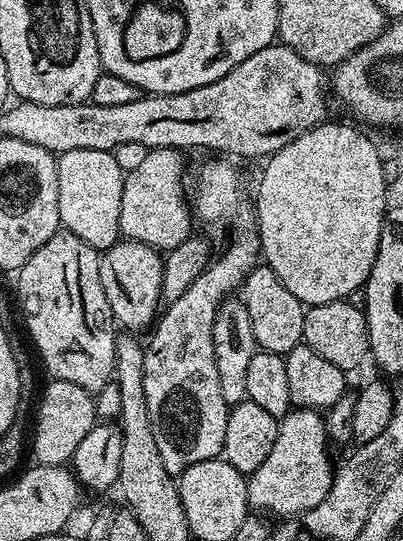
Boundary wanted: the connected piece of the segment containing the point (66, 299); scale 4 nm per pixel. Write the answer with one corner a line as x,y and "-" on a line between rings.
60,230
55,232
53,238
49,238
49,242
45,242
45,246
41,246
41,250
37,250
37,254
33,254
33,258
29,258
29,262
25,262
25,266
19,269
17,273
17,279
19,279
19,304
23,307
24,318
27,319
27,332
31,335
31,340
35,343
35,348
39,351
39,356
43,359
44,366
52,372
50,375
54,379
73,382
73,386
81,386
84,390
92,394
99,392
107,384
112,383
115,375
115,338
117,335
117,325
115,317
111,315
109,298
105,298
105,290
101,286
101,274
99,273
100,259
100,253
93,246
89,246
89,242
77,238
77,234

